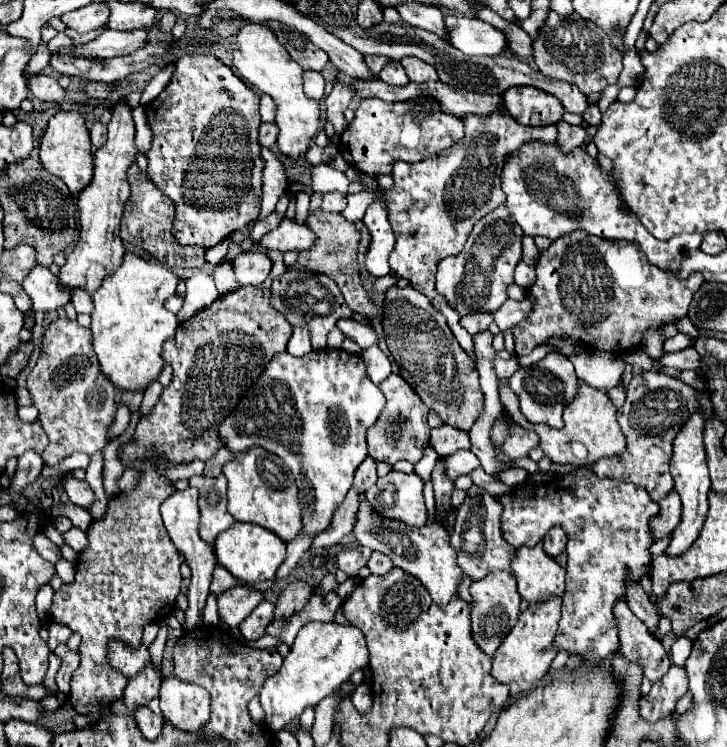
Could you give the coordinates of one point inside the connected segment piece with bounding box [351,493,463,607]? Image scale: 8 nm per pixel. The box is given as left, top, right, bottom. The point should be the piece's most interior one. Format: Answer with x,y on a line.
425,552

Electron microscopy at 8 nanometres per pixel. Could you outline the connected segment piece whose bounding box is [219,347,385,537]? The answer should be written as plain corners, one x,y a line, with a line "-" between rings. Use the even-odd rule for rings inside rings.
329,347
323,351
311,351
305,357
279,353
273,355
263,375
259,375
251,391
239,401
239,407
227,415
223,427
219,427
219,435
223,435
225,447
233,453
243,453
249,447
263,447
285,461
299,487
299,501
303,507
301,533
315,537
329,527
333,511
339,507
339,503
343,503
347,491
351,489
353,473
367,457
367,427
373,425
381,415
383,405
385,397
365,373
365,365
359,355

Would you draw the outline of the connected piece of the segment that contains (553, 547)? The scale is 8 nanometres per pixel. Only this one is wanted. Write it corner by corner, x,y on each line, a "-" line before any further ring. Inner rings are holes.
553,527
545,537
543,537
543,549
551,557
559,557
565,551
567,535
561,531
561,527

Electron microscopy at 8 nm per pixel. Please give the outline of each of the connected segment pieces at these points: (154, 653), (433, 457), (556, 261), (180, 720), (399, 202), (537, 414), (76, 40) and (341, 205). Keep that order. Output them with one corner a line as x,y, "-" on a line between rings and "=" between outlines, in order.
165,620
158,622
160,630
155,638
155,641
149,645
149,652
151,655
152,663
157,671
161,672
163,651
167,641
167,623
=
428,444
425,448
423,457
415,464
414,472
417,473
424,482
431,479
431,473
436,465
438,457
438,454
431,448
430,444
=
583,231
565,235
551,243
551,247
541,255
537,263
537,283
529,289
529,295
535,299
535,309
513,329
515,353
529,355
537,345
547,343
553,337
571,339
577,345
623,353
625,349
639,347
645,331
653,327
663,327
667,323
677,323
687,315
693,293
703,285
703,277
691,275
685,281
679,281
675,275
661,271
647,263
647,257
639,247
631,243
605,241
=
175,675
163,679
159,699
163,717
181,731
199,731
209,719
209,691
199,685
179,681
=
493,111
491,115
465,115
463,117
465,125
465,137
451,147
443,155
435,155
429,159
423,159
419,163
393,163
393,187
391,189
381,189
381,197
387,203
387,217
395,233
395,249
389,255
389,265
397,277
409,279
409,283
423,293
431,305
443,313
447,325
451,327
457,343
467,351
473,353
473,339
463,327
459,327
459,313
449,307
447,299
435,291
435,273
437,265
441,259
449,255
457,255
463,249
463,243
467,241
467,235
471,233
471,227
485,217
489,211
493,211
497,205
505,203
505,195
501,189
501,169
505,165
507,155
517,153
525,141
555,141
557,139
557,125
551,127
539,127
539,129
527,129
521,123
515,123
507,111
=
549,353
539,363
531,365
531,367
517,369
511,375
509,385
519,395
521,411
527,417
529,423
543,423
543,425
549,425
549,427
555,427
555,429
561,429
563,409
575,399
577,387
579,387
573,363
559,353
=
101,27
99,31
85,33
85,35
83,35
83,33
77,33
77,31
73,31
73,29
65,29
65,33
67,33
67,35
73,39
73,45
85,45
85,43
89,43
91,39
95,39
97,35
101,35
105,29
107,29
107,27
=
331,191
331,193
325,193
325,195
323,195
323,205
321,205
323,211
341,213
345,207
347,207
345,193
341,193
341,191

